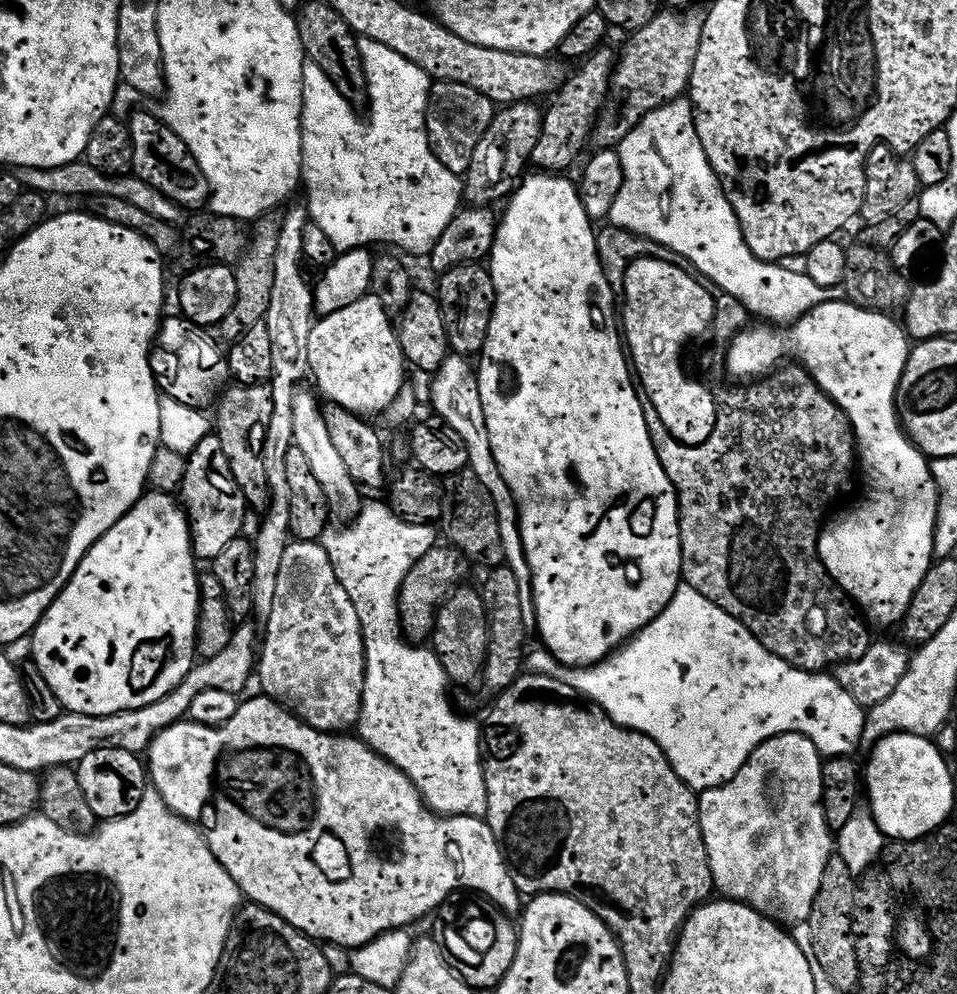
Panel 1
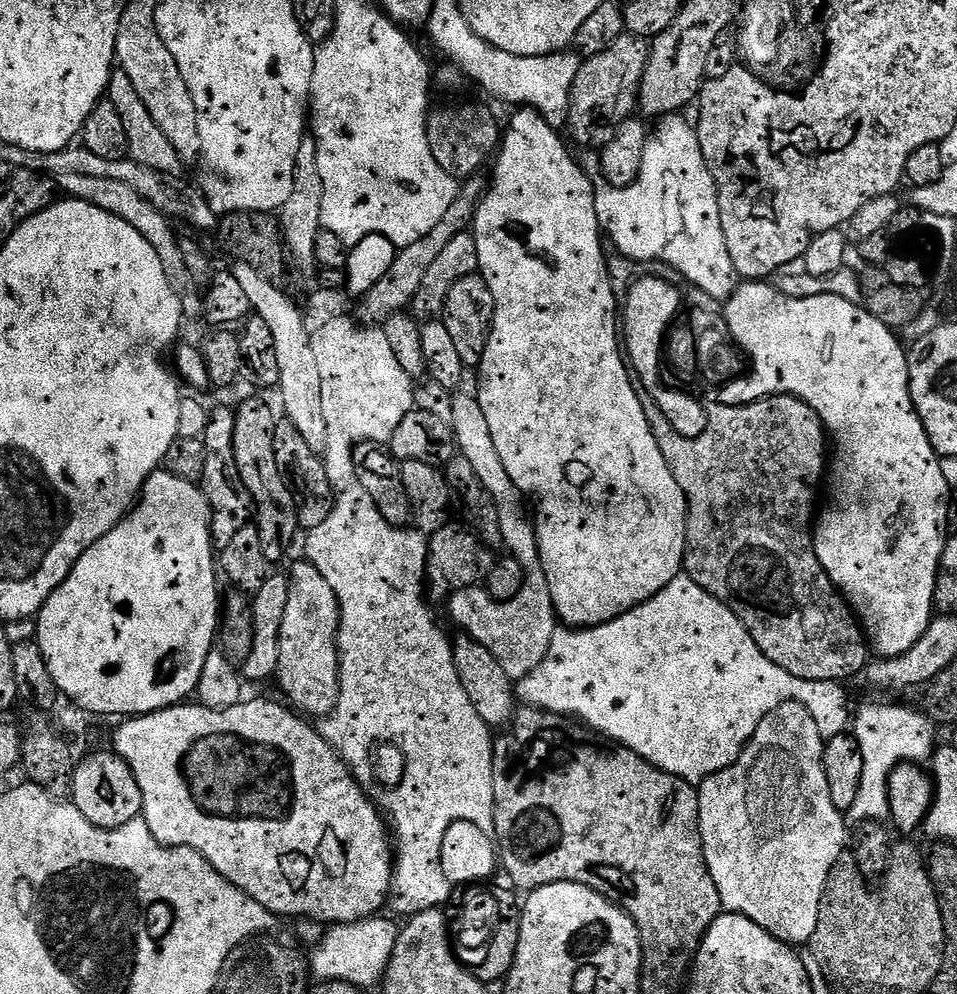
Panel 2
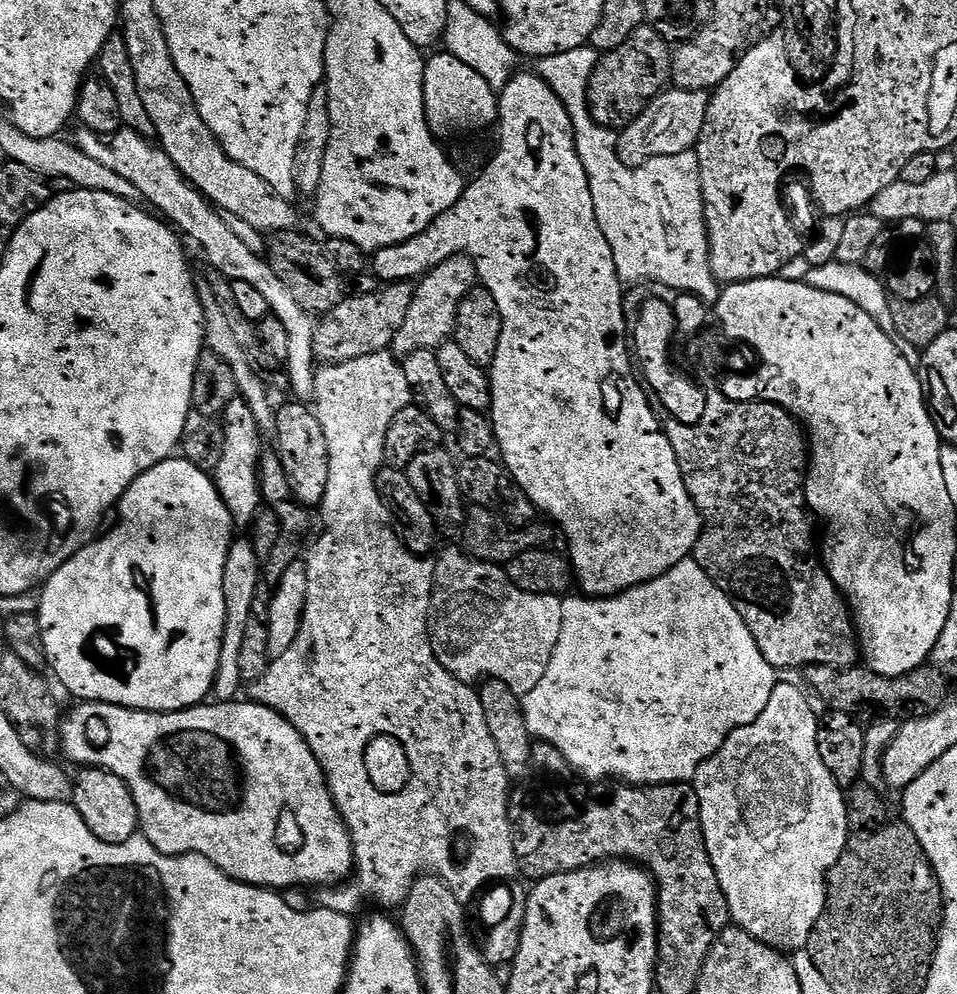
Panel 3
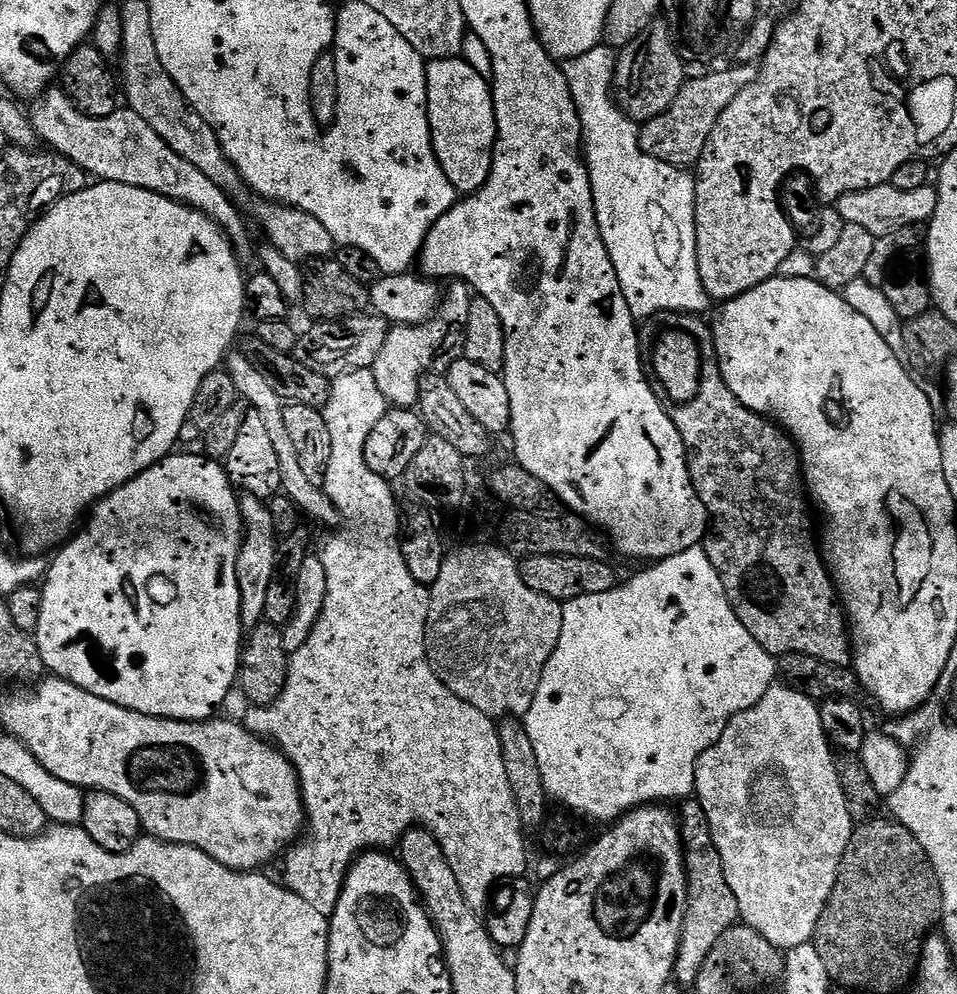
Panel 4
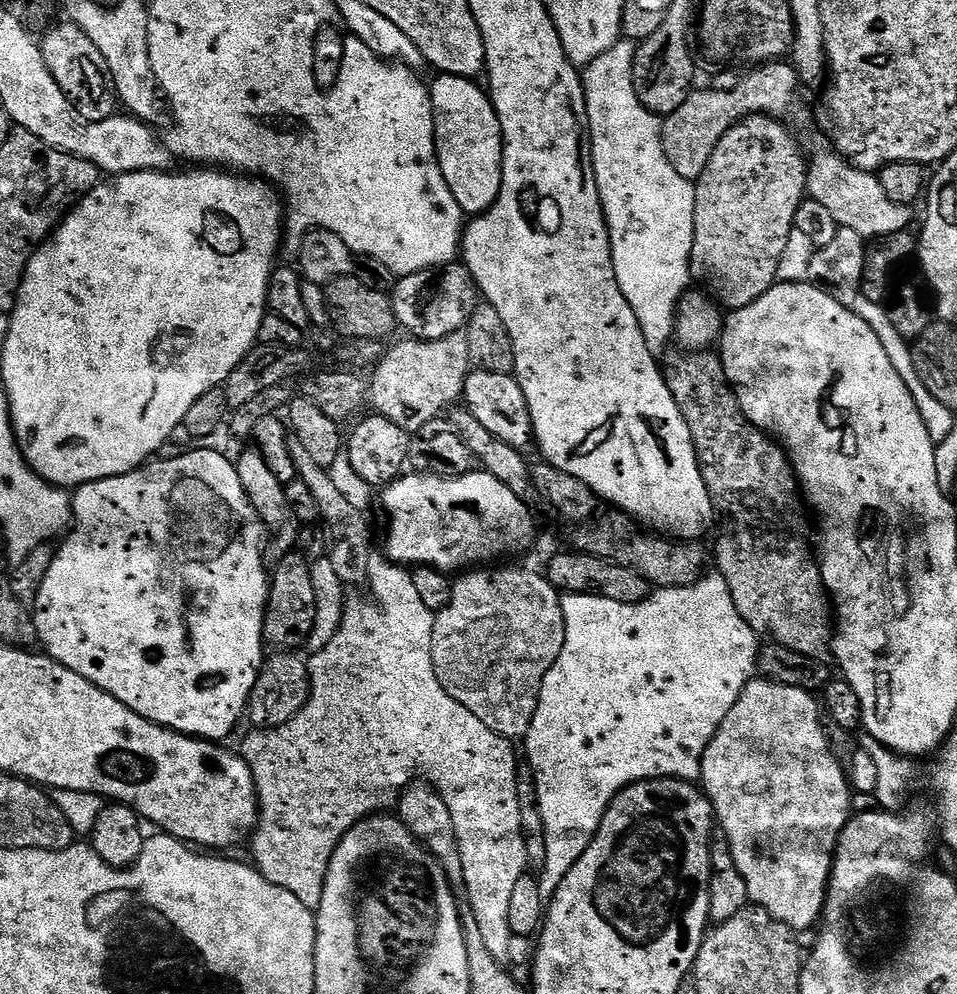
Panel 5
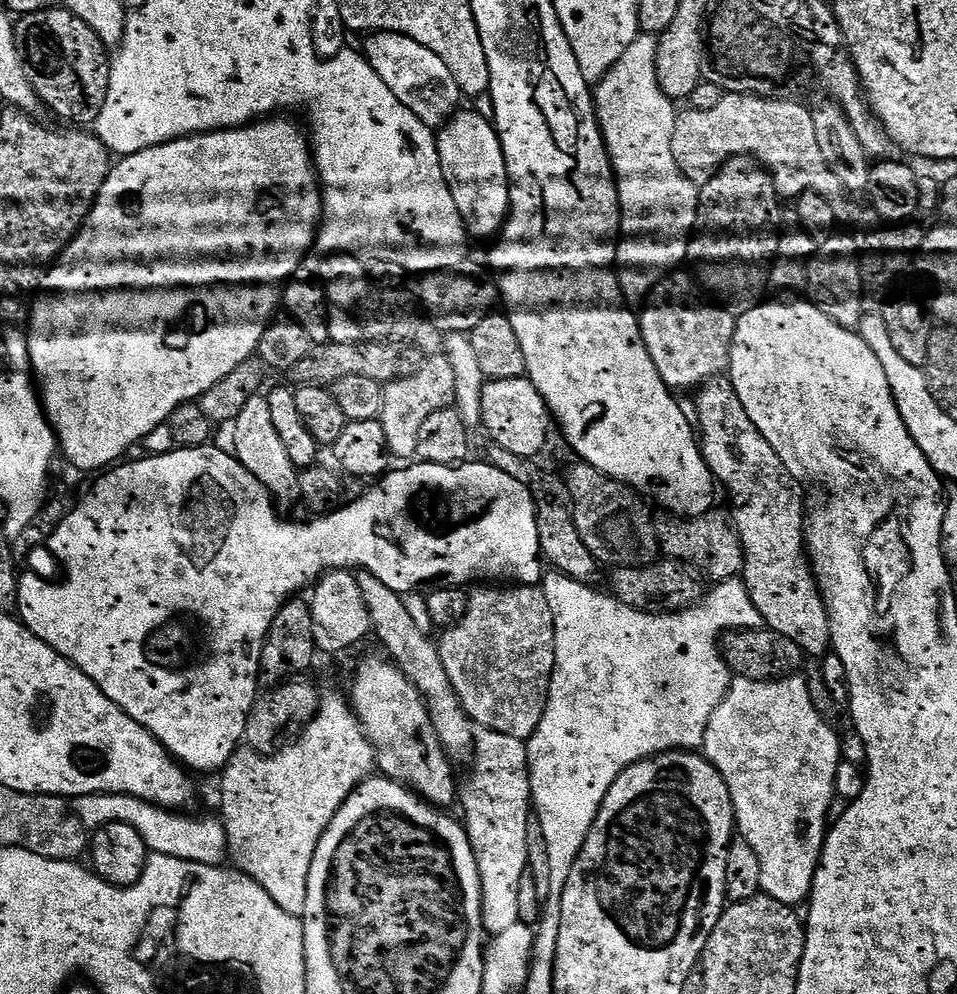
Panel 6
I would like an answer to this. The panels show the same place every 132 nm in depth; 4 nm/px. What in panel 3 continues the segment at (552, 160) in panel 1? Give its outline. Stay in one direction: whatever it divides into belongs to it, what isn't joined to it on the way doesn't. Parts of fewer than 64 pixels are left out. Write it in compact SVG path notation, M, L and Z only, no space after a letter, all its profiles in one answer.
M645 26L634 30L634 34L618 50L603 53L590 78L588 106L594 122L603 128L622 130L649 102L665 91L672 78L672 53L669 41L662 39L656 29Z

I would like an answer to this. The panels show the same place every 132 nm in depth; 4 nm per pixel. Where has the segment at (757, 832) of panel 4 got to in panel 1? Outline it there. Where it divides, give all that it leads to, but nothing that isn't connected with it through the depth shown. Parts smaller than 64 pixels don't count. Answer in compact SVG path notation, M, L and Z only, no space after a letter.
M787 732L758 746L730 782L699 793L702 838L710 858L712 883L721 897L750 906L781 926L807 925L826 862L834 855L834 833L824 813L823 769L824 760L814 742L797 732Z

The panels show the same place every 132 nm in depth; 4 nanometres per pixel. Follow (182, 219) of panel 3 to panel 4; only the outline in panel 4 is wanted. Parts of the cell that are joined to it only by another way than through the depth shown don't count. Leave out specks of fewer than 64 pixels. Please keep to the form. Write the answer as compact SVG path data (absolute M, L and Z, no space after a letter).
M56 86L43 93L42 99L36 103L40 102L41 104L30 108L30 119L37 137L43 143L45 140L48 143L45 145L57 156L66 157L67 160L74 162L89 177L95 178L97 181L109 180L110 182L122 182L126 186L145 188L206 214L231 240L237 256L247 258L251 252L253 255L254 244L252 248L252 240L248 237L248 228L244 225L244 216L236 209L232 202L233 197L222 191L214 182L210 182L210 178L206 178L206 174L202 174L202 170L198 170L198 166L194 166L191 162L186 162L186 158L174 154L174 150L170 150L170 146L166 146L166 142L162 142L162 138L158 138L158 134L154 134L154 130L150 130L150 126L146 126L146 122L142 122L142 118L138 118L138 114L134 114L130 110L118 110L113 116L107 116L101 120L93 116L86 116L83 112L78 111L72 105L71 98Z

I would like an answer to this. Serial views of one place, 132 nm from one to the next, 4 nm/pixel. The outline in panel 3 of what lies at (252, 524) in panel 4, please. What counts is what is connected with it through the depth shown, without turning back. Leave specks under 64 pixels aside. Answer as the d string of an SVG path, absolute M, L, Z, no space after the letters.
M237 539L226 554L226 570L222 570L222 594L226 594L226 626L222 638L222 658L218 658L218 674L214 678L212 691L220 702L232 702L241 695L242 670L238 666L238 654L242 646L242 634L246 634L246 622L252 617L252 607L258 599L256 592L262 588L262 562L254 554L251 539Z

